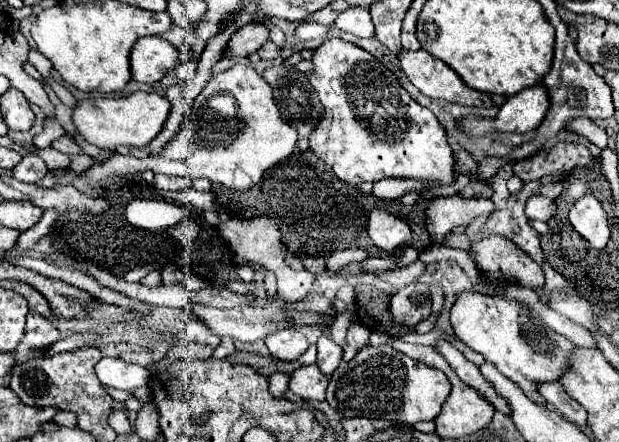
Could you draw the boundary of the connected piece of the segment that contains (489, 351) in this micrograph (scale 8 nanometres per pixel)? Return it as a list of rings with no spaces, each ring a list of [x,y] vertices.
[[[477,291],[461,293],[451,309],[451,325],[455,335],[465,345],[481,353],[505,377],[517,383],[531,401],[539,405],[547,405],[547,401],[543,395],[537,395],[537,385],[559,381],[565,375],[565,369],[569,369],[575,343],[547,327],[537,313],[523,307],[517,299],[489,299]]]

